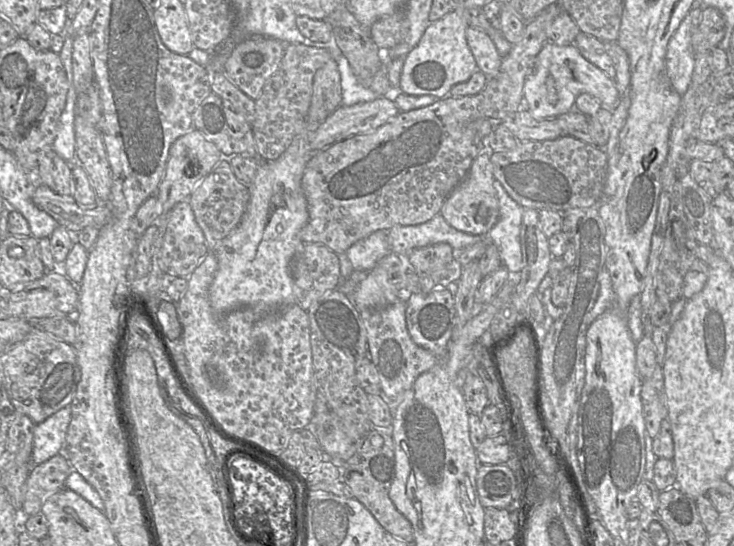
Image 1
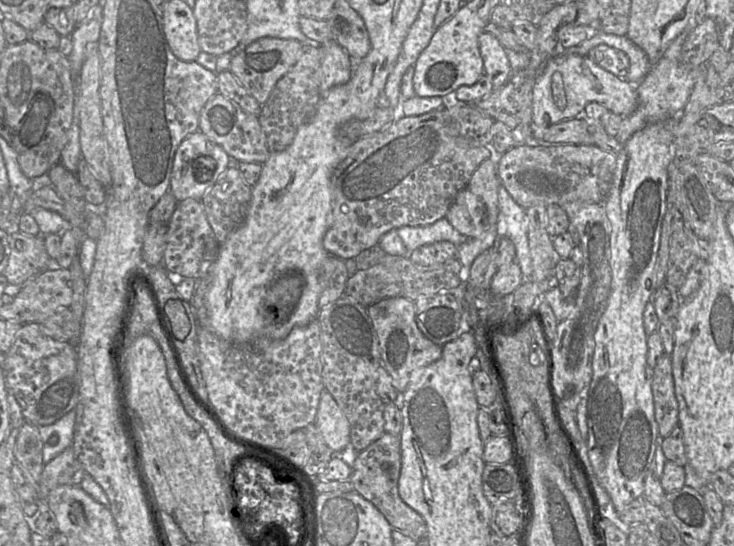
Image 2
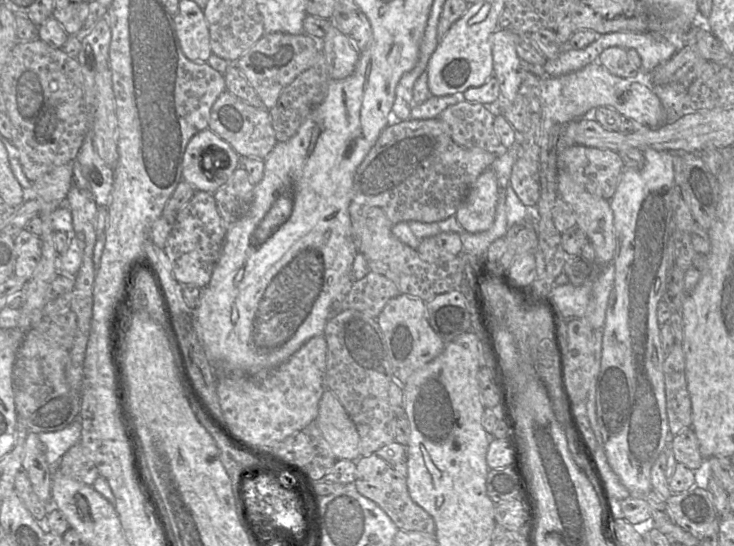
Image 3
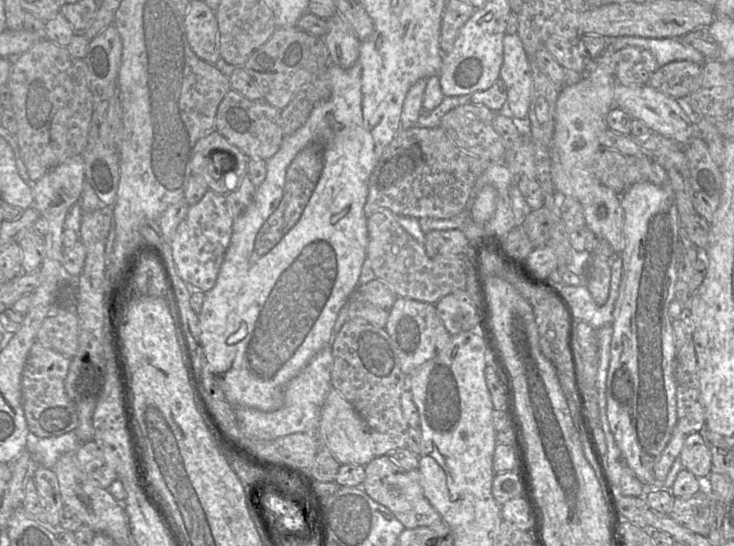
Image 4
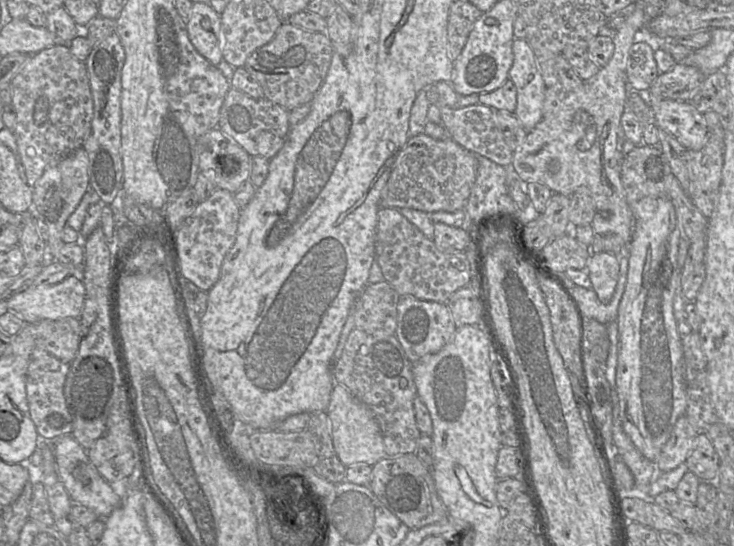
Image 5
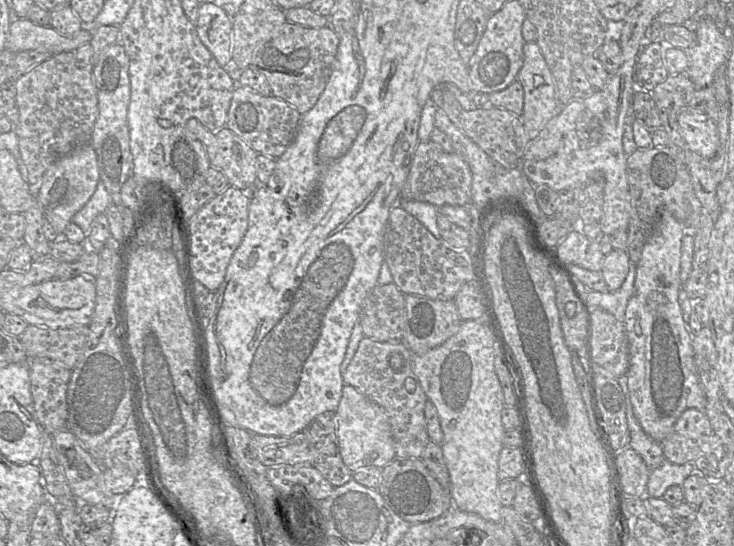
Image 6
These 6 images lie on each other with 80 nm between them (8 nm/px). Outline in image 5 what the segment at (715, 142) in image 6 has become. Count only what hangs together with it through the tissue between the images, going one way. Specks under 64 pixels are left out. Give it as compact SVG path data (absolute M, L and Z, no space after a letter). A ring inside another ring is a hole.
M650 100L654 124L673 135L687 150L699 151L709 141L704 118L690 103L676 100Z

